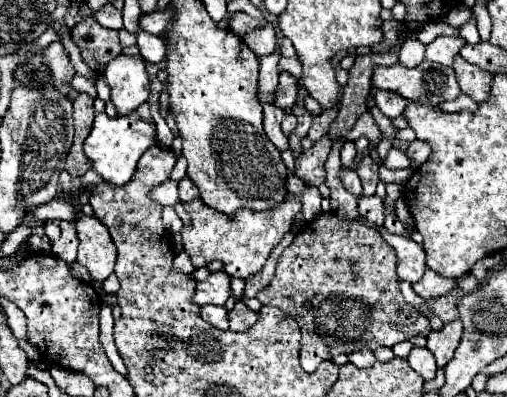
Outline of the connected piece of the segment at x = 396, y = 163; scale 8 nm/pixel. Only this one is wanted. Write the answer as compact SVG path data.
M390 148L388 156L384 160L384 166L390 168L390 170L402 170L402 168L408 168L410 166L410 160L408 160L408 156L402 150Z

